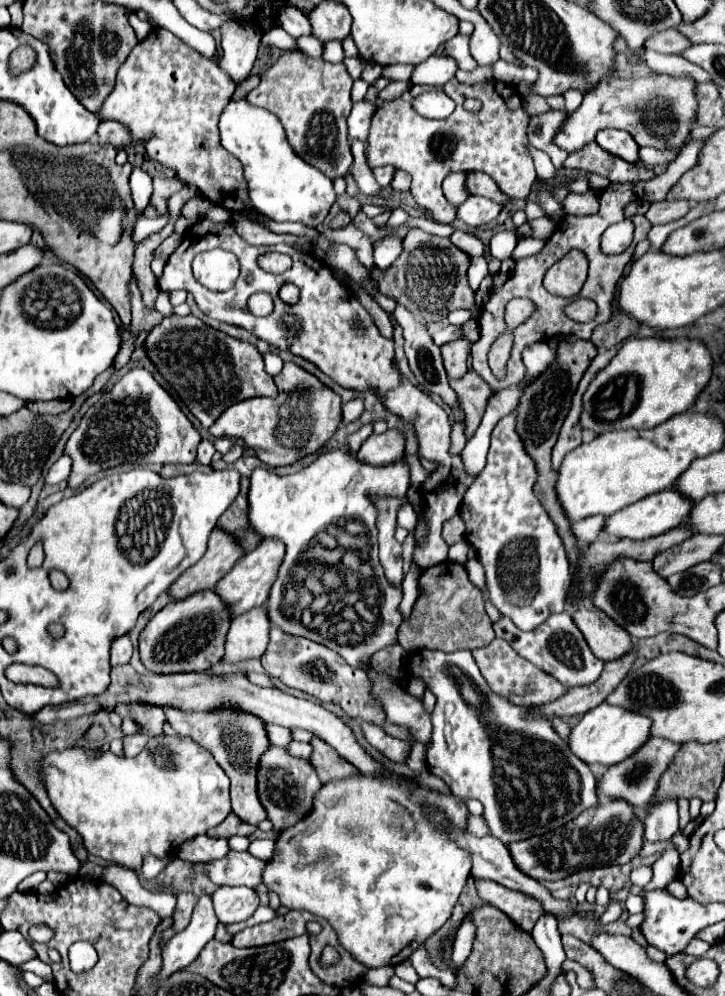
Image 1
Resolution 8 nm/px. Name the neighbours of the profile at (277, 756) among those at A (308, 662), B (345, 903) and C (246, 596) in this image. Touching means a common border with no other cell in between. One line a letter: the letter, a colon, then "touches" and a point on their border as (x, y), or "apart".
A: apart
B: touches (306, 816)
C: apart

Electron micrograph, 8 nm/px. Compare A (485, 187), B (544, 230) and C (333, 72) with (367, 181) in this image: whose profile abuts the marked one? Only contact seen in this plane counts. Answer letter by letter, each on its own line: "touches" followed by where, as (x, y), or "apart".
A: apart
B: apart
C: touches (352, 157)

